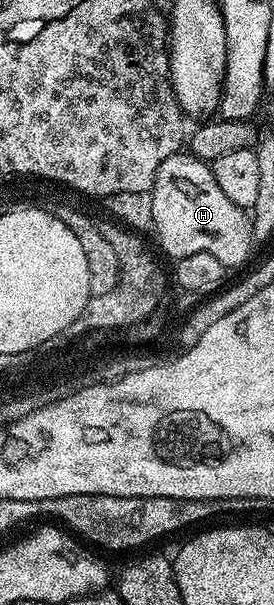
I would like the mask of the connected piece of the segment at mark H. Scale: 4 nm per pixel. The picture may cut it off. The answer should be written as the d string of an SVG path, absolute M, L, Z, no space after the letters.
M180 152L169 156L161 168L157 168L157 176L153 188L149 191L153 200L154 237L159 238L159 246L171 257L178 260L185 256L193 256L193 252L209 252L209 256L217 256L221 264L228 268L248 265L247 257L251 254L253 237L251 232L251 218L244 207L233 204L213 176L211 166L203 160L196 158L190 152Z

